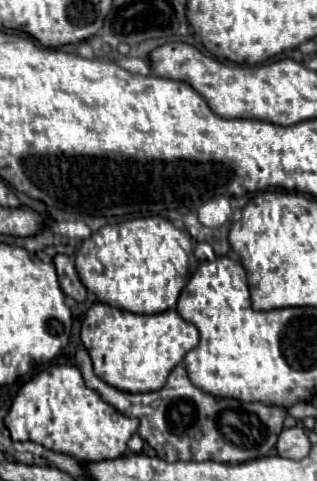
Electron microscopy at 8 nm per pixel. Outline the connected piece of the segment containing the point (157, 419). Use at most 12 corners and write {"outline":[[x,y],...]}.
{"outline":[[183,364],[161,390],[87,388],[167,462],[235,464],[273,452],[285,408],[211,396]]}

